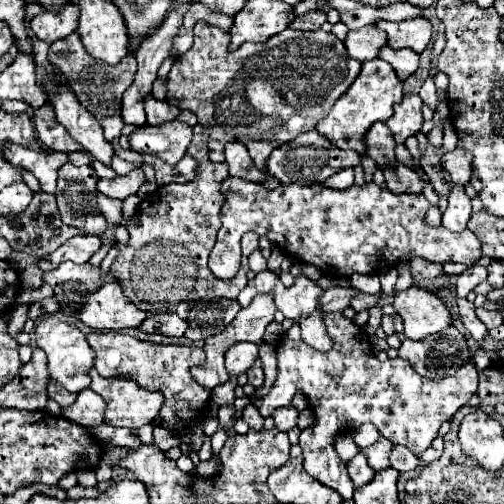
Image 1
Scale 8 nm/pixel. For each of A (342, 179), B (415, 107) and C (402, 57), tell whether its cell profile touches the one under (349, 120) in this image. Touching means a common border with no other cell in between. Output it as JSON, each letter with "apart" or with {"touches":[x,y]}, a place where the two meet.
{"A":"apart","B":{"touches":[393,108]},"C":{"touches":[392,68]}}

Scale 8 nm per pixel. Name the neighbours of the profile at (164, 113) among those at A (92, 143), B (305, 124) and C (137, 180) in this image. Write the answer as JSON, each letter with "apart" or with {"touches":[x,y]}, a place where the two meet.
{"A":"apart","B":{"touches":[172,104]},"C":"apart"}

